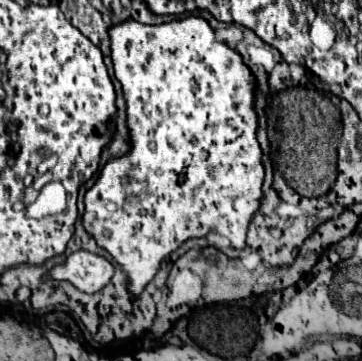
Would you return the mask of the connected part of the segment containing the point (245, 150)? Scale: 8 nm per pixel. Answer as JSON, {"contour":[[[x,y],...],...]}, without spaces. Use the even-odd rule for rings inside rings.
{"contour":[[[202,17],[174,19],[160,25],[144,25],[126,19],[112,25],[108,35],[116,79],[122,83],[126,99],[130,151],[124,153],[124,157],[110,159],[100,171],[96,183],[86,191],[82,225],[86,233],[96,239],[98,247],[106,249],[112,261],[124,269],[128,277],[128,293],[136,295],[152,281],[164,257],[188,239],[218,233],[230,241],[230,247],[246,247],[248,225],[264,197],[264,165],[262,149],[256,139],[258,117],[254,111],[256,77],[250,67],[244,65],[238,51],[216,39],[214,29]],[[212,163],[216,165],[216,173],[210,179],[208,165]],[[240,173],[244,173],[242,179],[238,177]]]}

